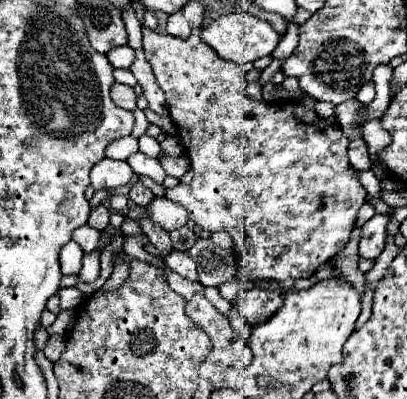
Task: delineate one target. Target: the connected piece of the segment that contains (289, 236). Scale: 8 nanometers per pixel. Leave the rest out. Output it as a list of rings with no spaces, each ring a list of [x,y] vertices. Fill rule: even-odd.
[[[202,27],[194,29],[188,39],[182,39],[144,29],[146,61],[154,71],[158,87],[166,95],[170,117],[178,127],[180,143],[194,171],[190,185],[176,185],[166,191],[166,197],[182,205],[188,217],[204,231],[230,233],[240,265],[248,267],[252,281],[274,281],[290,291],[296,279],[312,277],[322,263],[344,249],[356,213],[366,201],[368,193],[348,161],[350,139],[336,121],[320,119],[302,103],[268,105],[248,99],[244,69],[220,59],[214,49],[200,39],[200,31]]]

